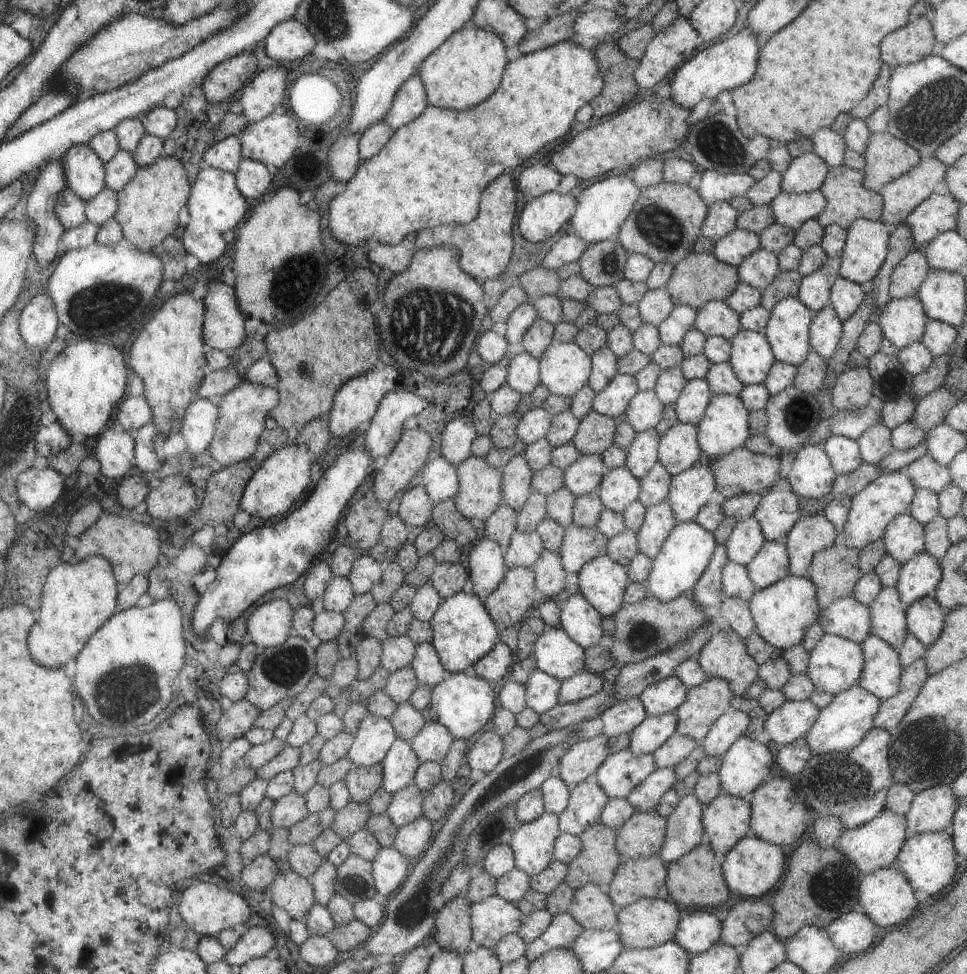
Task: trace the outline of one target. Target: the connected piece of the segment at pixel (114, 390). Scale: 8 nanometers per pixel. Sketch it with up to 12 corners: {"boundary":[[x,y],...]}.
{"boundary":[[82,340],[45,376],[56,421],[39,425],[38,463],[92,442],[121,400],[123,356]]}

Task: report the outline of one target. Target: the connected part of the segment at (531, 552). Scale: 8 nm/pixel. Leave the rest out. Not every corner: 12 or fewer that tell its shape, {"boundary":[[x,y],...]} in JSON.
{"boundary":[[514,531],[504,549],[508,569],[530,567],[543,549],[535,531]]}

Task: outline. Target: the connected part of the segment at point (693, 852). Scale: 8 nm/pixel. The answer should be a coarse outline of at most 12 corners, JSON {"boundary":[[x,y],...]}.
{"boundary":[[701,841],[666,865],[678,908],[729,900],[721,857]]}

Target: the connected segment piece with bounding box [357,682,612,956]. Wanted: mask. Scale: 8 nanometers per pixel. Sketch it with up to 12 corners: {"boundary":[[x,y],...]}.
{"boundary":[[611,685],[538,714],[545,730],[446,815],[384,901],[357,955],[403,954],[434,927],[435,896],[475,826],[549,777]]}

